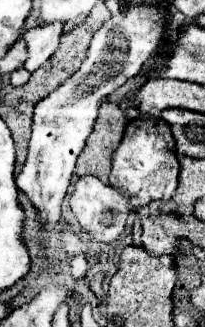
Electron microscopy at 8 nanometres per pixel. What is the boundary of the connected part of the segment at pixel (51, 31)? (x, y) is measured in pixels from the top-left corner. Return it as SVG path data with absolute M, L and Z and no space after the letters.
M50 23L26 31L22 35L22 39L28 45L28 61L24 69L34 73L38 67L42 67L56 51L62 33L64 33L64 23Z

